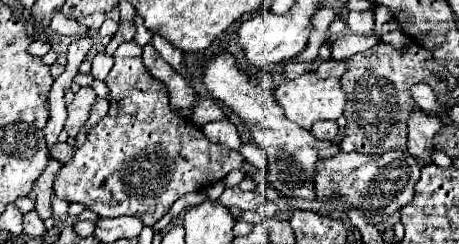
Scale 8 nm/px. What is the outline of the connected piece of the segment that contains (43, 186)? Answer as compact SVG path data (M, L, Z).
M49 159L45 171L39 175L39 179L33 183L33 191L35 191L35 211L39 213L39 217L45 221L53 215L51 211L51 195L53 195L53 179L57 175L57 171L61 169L57 159Z

